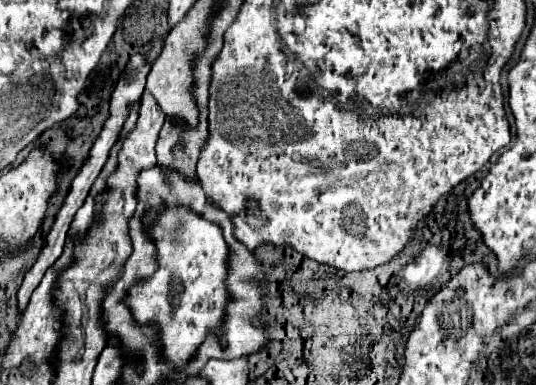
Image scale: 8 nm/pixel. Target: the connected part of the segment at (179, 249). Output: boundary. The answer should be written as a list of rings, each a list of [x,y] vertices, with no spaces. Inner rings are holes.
[[[166,208],[160,224],[154,224],[150,234],[156,242],[160,268],[152,278],[130,290],[126,304],[138,322],[156,320],[160,324],[164,358],[172,368],[180,368],[192,358],[208,330],[218,332],[222,328],[222,308],[228,300],[224,286],[228,246],[218,226],[182,208]]]

